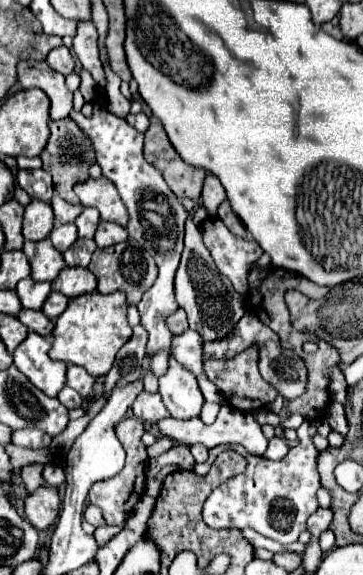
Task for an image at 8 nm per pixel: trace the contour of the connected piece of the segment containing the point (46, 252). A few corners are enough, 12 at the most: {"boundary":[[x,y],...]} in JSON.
{"boundary":[[48,238],[26,242],[34,282],[52,282],[64,268]]}

